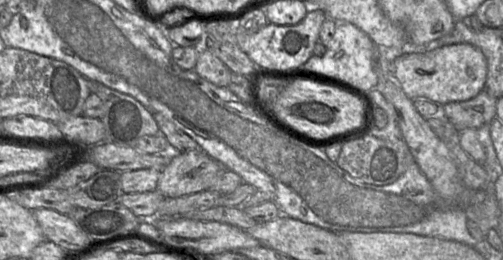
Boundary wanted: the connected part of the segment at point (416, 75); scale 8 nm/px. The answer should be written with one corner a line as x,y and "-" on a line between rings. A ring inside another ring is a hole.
468,43
445,45
423,53
394,54
393,63
394,74
409,98
427,98
439,105
476,97
487,79
484,54

